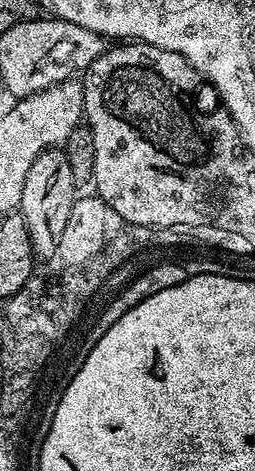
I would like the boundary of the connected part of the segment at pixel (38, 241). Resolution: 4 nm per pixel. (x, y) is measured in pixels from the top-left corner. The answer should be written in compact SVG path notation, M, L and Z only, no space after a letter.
M64 148L45 149L31 163L31 171L27 171L27 183L23 183L23 195L19 212L23 223L27 223L27 231L31 235L31 247L34 258L56 258L59 239L67 218L71 215L71 207L77 202L79 187L71 175L71 163L67 163Z

